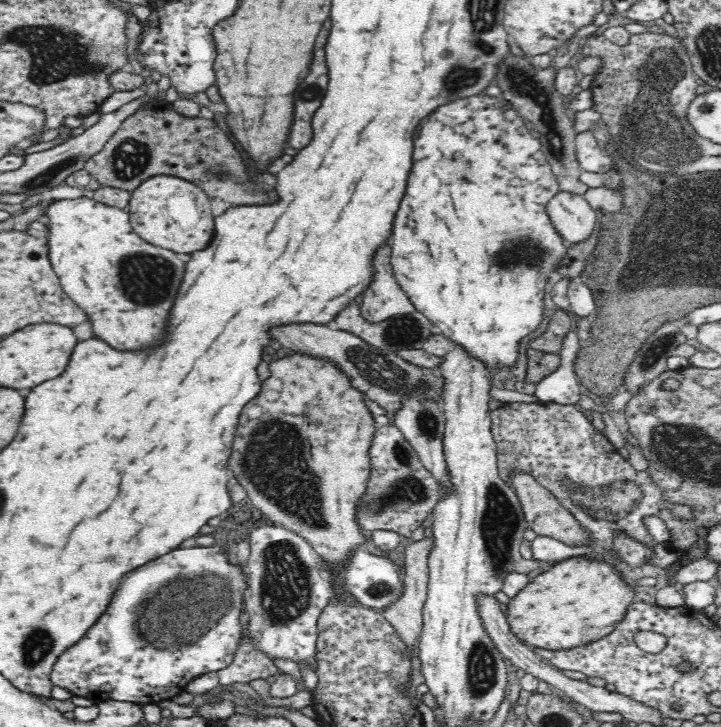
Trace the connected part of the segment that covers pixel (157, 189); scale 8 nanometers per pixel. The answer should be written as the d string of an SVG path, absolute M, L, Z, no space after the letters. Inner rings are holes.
M154 176L142 182L131 192L126 210L136 234L160 248L190 254L206 248L214 236L210 197L202 188L176 176Z

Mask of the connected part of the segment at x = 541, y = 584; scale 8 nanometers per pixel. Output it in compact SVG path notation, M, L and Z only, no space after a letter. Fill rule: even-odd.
M570 557L537 575L507 604L512 633L531 648L551 651L587 645L610 634L632 604L634 589L606 561Z

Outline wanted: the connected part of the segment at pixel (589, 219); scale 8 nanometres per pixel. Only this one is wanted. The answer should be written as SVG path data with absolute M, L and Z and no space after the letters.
M559 190L546 205L557 233L570 244L586 240L596 226L596 212L583 195Z

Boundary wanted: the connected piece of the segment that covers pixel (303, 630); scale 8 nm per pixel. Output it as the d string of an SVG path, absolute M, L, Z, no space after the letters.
M262 526L262 528L256 528L252 530L250 534L250 555L247 561L248 569L248 590L246 590L246 598L244 600L244 633L248 633L248 637L252 637L254 646L258 652L262 651L264 654L267 654L267 658L272 659L277 657L278 659L290 659L296 661L296 663L308 663L312 664L312 668L315 671L315 668L318 666L318 661L316 661L316 643L317 643L317 620L321 615L324 607L332 600L339 599L335 598L336 591L332 587L332 580L330 578L330 573L324 569L324 563L322 563L321 556L314 550L314 547L307 541L307 539L302 538L298 533L292 532L289 529L281 526Z

